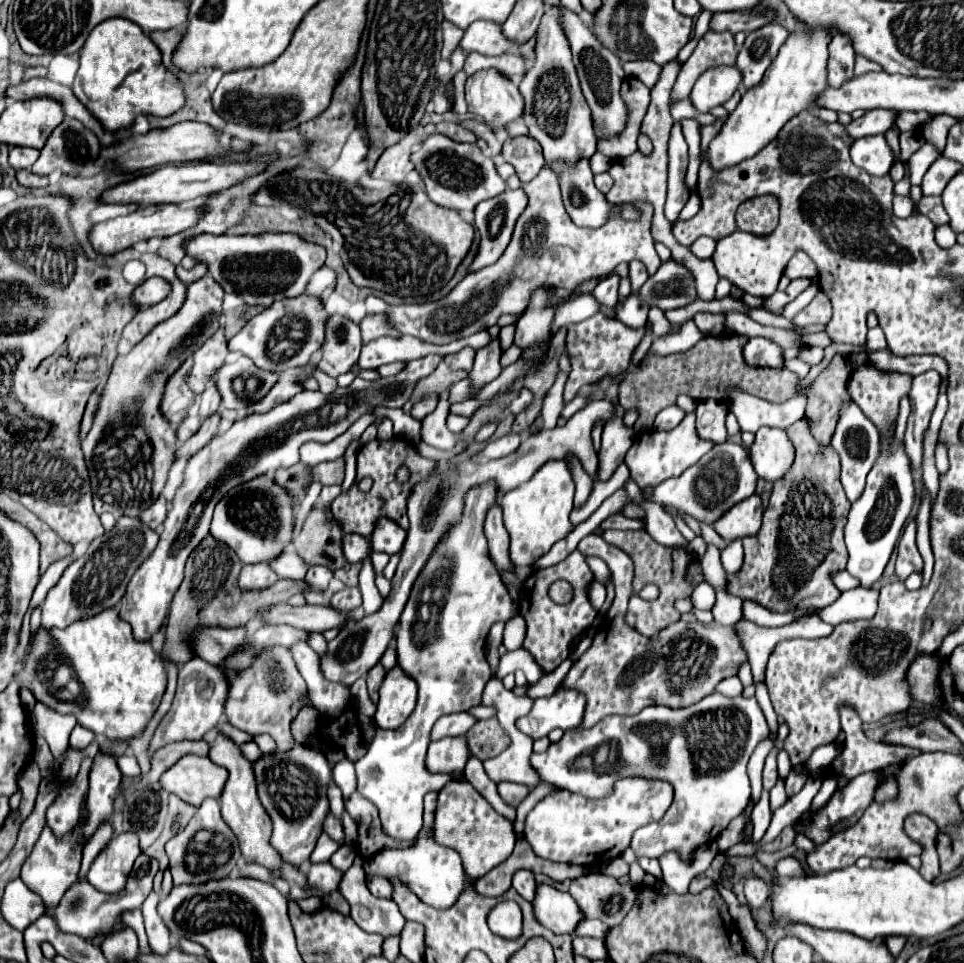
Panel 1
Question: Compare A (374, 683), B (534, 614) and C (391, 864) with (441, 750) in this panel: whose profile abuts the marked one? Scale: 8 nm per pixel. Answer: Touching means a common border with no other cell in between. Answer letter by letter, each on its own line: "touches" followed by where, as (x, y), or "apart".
A: apart
B: apart
C: apart

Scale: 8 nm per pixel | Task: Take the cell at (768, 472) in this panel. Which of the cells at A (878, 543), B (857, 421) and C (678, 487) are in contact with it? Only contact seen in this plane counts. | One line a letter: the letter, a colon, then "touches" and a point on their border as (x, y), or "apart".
A: apart
B: apart
C: touches (752, 463)

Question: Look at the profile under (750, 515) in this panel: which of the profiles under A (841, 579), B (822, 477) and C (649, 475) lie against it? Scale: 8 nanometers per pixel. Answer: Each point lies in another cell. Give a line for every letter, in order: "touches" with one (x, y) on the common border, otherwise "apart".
A: apart
B: touches (760, 527)
C: apart

